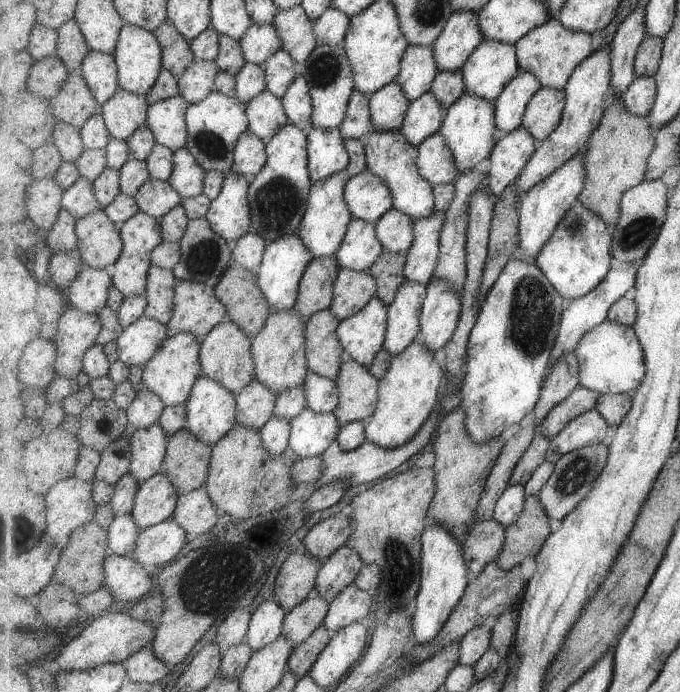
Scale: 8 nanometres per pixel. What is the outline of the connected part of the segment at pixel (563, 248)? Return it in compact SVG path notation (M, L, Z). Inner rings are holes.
M578 202L555 229L535 263L563 298L580 299L592 293L611 270L613 231L599 215Z

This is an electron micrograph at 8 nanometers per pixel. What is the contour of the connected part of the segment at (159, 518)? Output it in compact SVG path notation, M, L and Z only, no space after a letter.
M157 473L141 484L131 513L144 530L174 518L181 494L165 473Z

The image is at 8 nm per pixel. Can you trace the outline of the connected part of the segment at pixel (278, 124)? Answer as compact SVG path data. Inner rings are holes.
M265 89L247 104L249 129L266 144L291 120L288 111L285 110L282 98Z

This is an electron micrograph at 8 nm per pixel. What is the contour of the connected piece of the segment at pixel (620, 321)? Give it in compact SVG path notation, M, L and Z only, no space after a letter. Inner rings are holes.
M623 297L611 306L608 319L581 339L575 352L580 362L581 387L600 392L601 395L636 395L647 372L644 348L633 328L637 319L638 304Z

